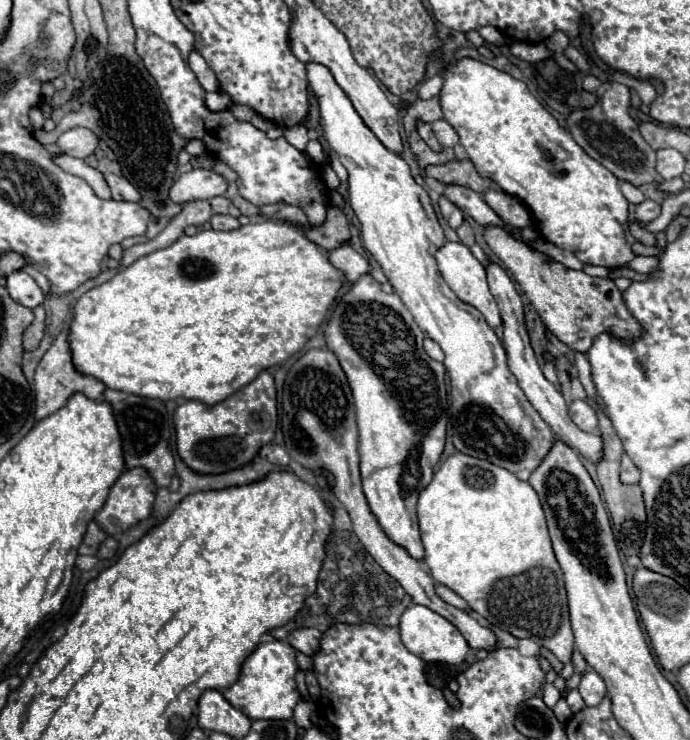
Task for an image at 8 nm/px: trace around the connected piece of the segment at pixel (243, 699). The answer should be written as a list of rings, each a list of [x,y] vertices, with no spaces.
[[[269,641],[257,645],[257,649],[243,661],[237,683],[233,683],[225,695],[225,699],[239,711],[243,711],[249,719],[291,719],[293,709],[299,701],[299,691],[295,683],[297,673],[295,649],[285,641]]]

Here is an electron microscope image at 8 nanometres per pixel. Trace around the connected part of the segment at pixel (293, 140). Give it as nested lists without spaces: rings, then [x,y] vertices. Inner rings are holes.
[[[295,125],[295,127],[287,127],[285,129],[285,139],[291,143],[291,145],[295,145],[297,149],[305,149],[305,145],[307,145],[307,141],[309,141],[309,135],[307,135],[307,129],[305,129],[305,125]]]

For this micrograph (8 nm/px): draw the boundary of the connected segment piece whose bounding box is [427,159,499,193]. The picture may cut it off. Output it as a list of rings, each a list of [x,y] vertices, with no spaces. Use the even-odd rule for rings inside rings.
[[[455,159],[443,165],[429,165],[427,175],[435,177],[441,183],[457,183],[463,187],[469,187],[477,193],[487,193],[489,189],[499,189],[495,181],[485,179],[477,173],[475,165],[469,159]]]

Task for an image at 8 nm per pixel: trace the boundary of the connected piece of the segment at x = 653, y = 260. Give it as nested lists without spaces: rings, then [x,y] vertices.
[[[633,257],[631,263],[627,263],[629,269],[633,269],[637,273],[643,273],[643,275],[655,271],[657,265],[659,265],[659,259],[657,257]]]

